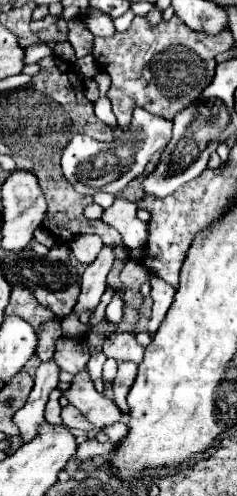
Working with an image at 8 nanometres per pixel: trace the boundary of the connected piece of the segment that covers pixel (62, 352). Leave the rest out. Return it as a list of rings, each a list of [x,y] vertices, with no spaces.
[[[62,337],[56,343],[54,359],[58,361],[58,367],[62,371],[68,371],[68,373],[76,375],[76,373],[86,369],[86,363],[90,359],[90,351],[88,351],[88,347],[82,341]]]

